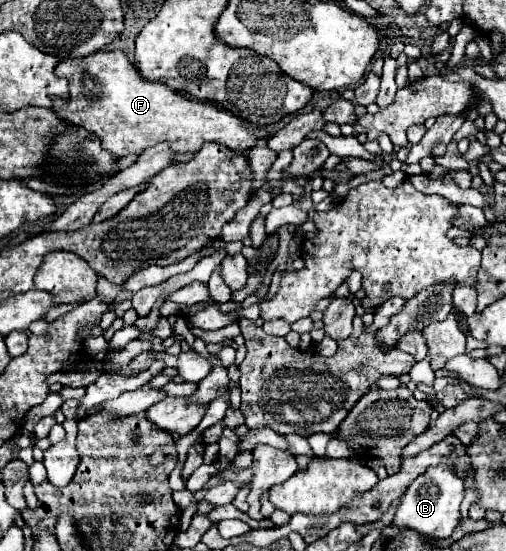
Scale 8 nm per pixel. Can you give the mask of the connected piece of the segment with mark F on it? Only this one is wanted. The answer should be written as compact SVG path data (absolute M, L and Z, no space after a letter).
M100 50L96 54L90 54L86 58L70 58L70 60L62 60L56 66L56 76L64 76L70 82L70 98L62 100L62 98L54 98L54 106L52 110L70 124L82 126L88 132L94 132L100 140L102 146L106 150L110 150L114 156L122 158L134 152L142 152L146 148L152 148L158 142L170 142L172 148L180 154L186 152L198 152L202 148L204 142L218 142L224 144L232 150L250 150L258 138L268 138L270 134L264 128L256 128L250 122L240 120L238 116L218 108L216 104L204 102L204 100L190 100L184 94L168 88L164 82L150 82L144 80L136 68L132 66L132 62L128 60L126 54L122 52L106 52Z

